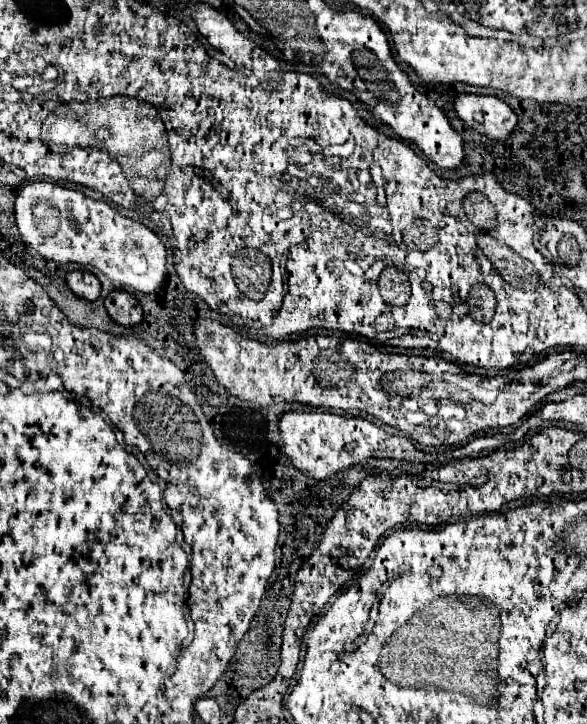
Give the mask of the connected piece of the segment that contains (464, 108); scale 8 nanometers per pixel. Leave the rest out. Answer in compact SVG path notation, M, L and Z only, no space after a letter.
M462 94L456 98L454 106L460 120L490 140L504 142L516 130L518 116L496 96Z

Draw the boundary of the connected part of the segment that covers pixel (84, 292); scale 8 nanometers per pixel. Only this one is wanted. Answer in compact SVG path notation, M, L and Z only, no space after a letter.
M70 272L66 276L66 284L78 298L92 302L100 296L100 280L92 272Z

